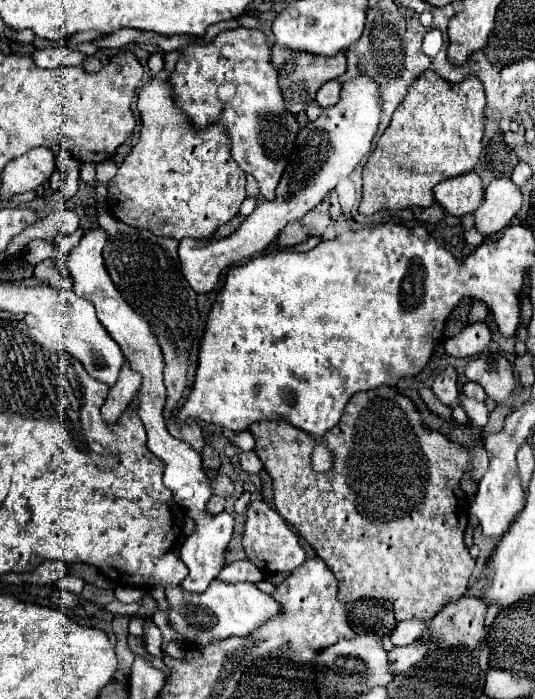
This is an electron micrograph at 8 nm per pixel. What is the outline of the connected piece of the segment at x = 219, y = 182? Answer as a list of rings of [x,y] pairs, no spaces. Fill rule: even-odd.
[[[148,82],[138,94],[140,112],[140,140],[118,166],[116,176],[108,182],[108,208],[118,220],[150,230],[156,236],[168,238],[210,238],[222,224],[238,214],[240,204],[246,198],[246,174],[230,156],[230,142],[222,122],[202,132],[192,130],[184,112],[176,108],[168,82]]]

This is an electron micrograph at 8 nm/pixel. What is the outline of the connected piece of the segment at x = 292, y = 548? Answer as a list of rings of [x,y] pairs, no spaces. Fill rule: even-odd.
[[[264,500],[252,502],[246,508],[246,522],[244,522],[244,534],[242,534],[242,546],[246,550],[246,556],[250,562],[254,562],[262,572],[274,574],[274,572],[292,572],[298,568],[306,554],[298,542],[298,536],[292,532],[292,528],[282,520],[282,516],[272,510]]]

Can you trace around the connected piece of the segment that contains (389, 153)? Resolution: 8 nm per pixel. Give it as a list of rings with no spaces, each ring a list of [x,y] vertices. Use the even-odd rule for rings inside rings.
[[[426,70],[420,74],[408,88],[406,98],[392,114],[390,126],[380,136],[376,148],[370,154],[368,164],[364,166],[364,186],[362,186],[362,200],[358,206],[360,214],[374,214],[378,210],[404,210],[412,206],[428,208],[434,200],[434,186],[470,172],[478,156],[482,152],[482,136],[484,136],[484,86],[478,78],[468,76],[462,84],[446,84],[438,74]]]

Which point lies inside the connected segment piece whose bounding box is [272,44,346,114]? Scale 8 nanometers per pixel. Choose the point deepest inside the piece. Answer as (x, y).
(301, 74)

